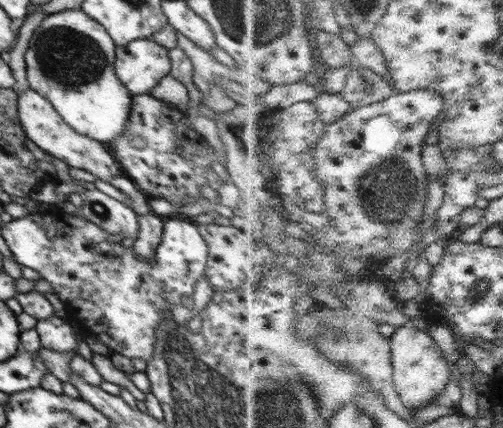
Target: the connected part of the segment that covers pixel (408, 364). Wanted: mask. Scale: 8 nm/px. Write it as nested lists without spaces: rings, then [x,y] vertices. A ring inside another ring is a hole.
[[[410,323],[396,329],[392,335],[395,382],[408,409],[416,411],[434,401],[450,383],[452,366],[444,351],[428,329],[418,329]]]

